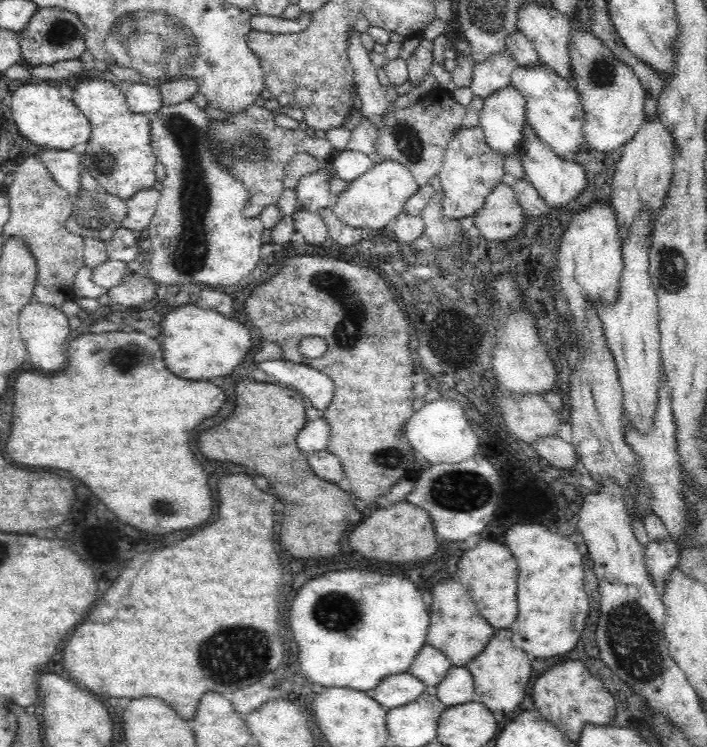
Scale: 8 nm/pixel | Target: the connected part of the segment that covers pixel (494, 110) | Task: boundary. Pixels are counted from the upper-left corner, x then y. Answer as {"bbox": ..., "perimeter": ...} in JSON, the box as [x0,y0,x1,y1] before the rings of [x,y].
{"bbox":[479,84,525,158],"perimeter":[[[510,84],[484,98],[479,126],[491,151],[520,158],[525,130],[525,98]]]}

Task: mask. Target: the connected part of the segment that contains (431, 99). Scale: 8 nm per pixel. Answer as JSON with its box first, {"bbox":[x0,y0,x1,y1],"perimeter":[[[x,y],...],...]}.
{"bbox":[376,86,465,188],"perimeter":[[[438,86],[410,107],[395,108],[393,112],[386,110],[380,116],[384,126],[377,129],[376,153],[382,161],[396,161],[407,168],[419,188],[427,186],[430,178],[438,175],[448,142],[462,127],[465,107],[458,104],[452,92]]]}

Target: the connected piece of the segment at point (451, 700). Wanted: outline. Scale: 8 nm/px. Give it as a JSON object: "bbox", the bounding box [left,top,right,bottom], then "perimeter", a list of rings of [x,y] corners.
{"bbox":[436,666,476,707],"perimeter":[[[451,666],[440,684],[436,686],[436,696],[447,707],[476,700],[473,676],[466,667]]]}

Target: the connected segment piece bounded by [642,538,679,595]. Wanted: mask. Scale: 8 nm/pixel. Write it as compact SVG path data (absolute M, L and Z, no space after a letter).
M654 538L648 541L648 546L643 547L642 557L645 560L646 571L658 594L664 591L665 580L672 568L679 564L679 549L669 545L666 540Z

